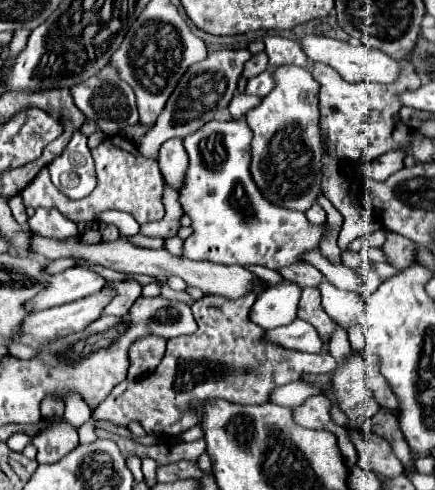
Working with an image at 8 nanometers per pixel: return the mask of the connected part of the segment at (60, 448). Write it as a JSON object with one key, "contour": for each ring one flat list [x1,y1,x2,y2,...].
{"contour":[[62,419,58,427,50,427,50,431,42,431,42,435,38,435,38,439,32,439,32,443,38,449,36,455,38,463,56,463,78,447,78,433,70,423]]}

